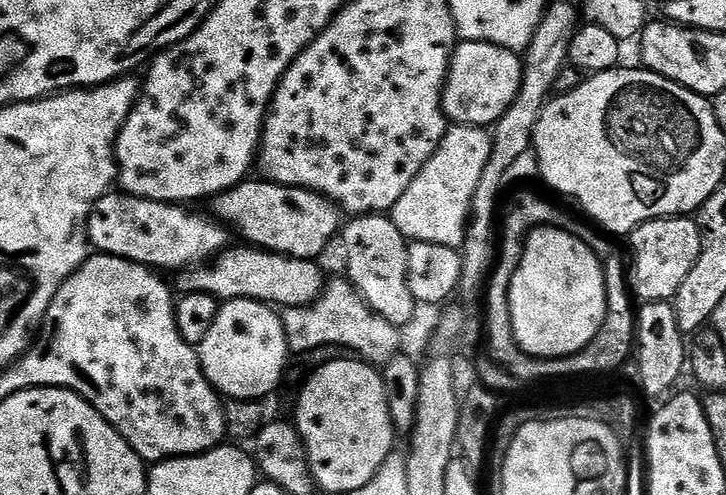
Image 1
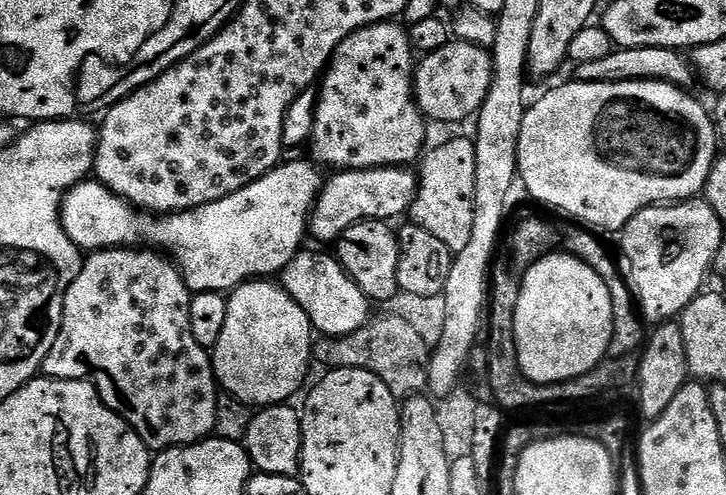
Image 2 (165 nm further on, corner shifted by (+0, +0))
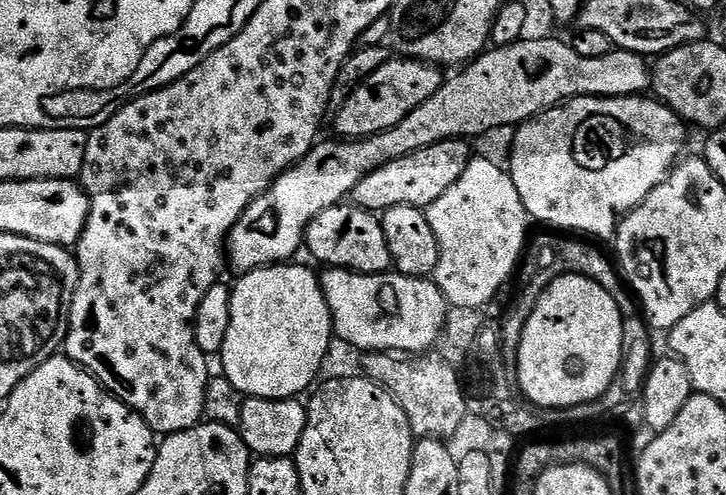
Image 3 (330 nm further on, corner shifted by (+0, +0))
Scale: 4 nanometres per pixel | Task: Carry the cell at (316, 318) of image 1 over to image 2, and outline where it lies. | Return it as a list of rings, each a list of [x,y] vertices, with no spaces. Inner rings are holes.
[[[395,314],[378,316],[354,330],[354,334],[317,339],[314,344],[314,359],[324,363],[328,370],[366,370],[374,374],[374,378],[382,378],[382,382],[386,382],[386,386],[390,386],[390,390],[398,398],[423,393],[428,387],[430,346],[422,342],[422,338],[418,338],[410,322],[406,322],[402,317]]]

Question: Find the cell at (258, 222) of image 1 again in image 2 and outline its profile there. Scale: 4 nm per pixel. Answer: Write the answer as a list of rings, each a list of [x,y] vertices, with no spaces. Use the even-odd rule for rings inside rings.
[[[393,166],[390,168],[349,168],[329,175],[320,190],[320,197],[312,208],[310,236],[322,243],[331,245],[350,226],[364,220],[392,222],[395,216],[409,211],[416,199],[418,176],[411,167]]]

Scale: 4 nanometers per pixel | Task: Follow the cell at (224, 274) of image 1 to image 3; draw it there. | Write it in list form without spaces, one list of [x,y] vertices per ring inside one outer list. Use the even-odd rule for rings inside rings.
[[[325,267],[323,271],[319,273],[320,285],[324,291],[326,306],[332,315],[332,331],[336,338],[344,339],[361,354],[424,354],[437,347],[450,305],[440,293],[440,287],[431,279],[423,276],[404,276],[395,270],[366,274],[352,272],[349,268]]]

